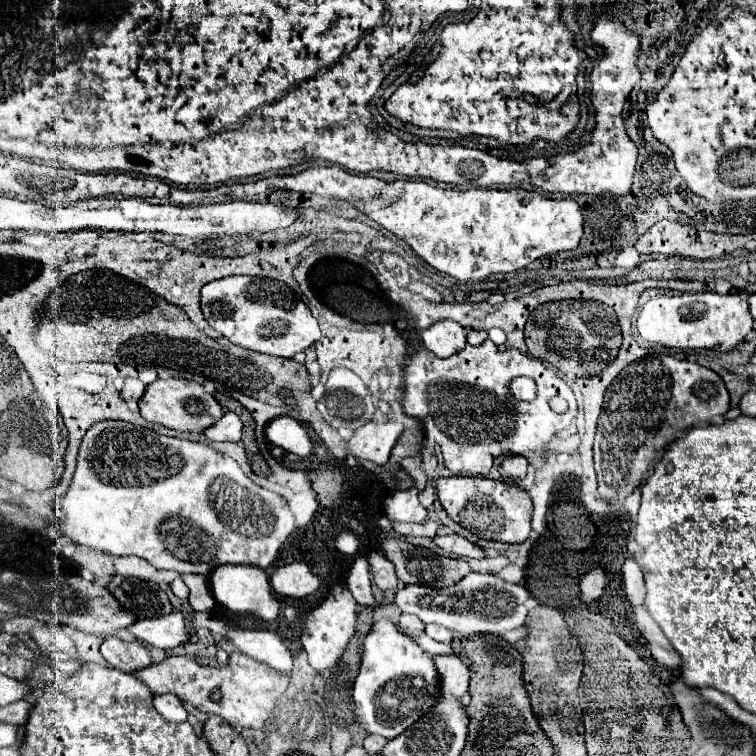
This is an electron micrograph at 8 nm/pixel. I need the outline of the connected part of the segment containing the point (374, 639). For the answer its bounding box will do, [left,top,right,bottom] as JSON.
[353,621,439,739]

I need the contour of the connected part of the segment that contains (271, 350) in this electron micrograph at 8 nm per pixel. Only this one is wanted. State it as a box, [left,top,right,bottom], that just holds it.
[201,277,319,357]

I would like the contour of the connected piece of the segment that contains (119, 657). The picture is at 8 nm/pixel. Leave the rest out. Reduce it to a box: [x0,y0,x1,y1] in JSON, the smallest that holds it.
[101,637,151,673]

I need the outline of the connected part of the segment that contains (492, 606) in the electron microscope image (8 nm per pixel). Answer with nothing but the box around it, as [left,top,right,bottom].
[395,571,529,639]

